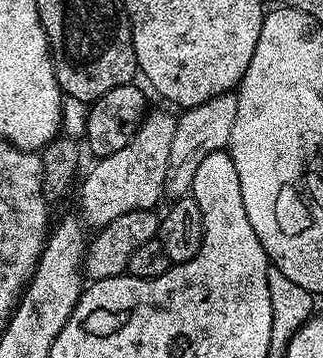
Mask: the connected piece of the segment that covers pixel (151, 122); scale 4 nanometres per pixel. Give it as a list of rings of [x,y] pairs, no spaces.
[[[151,109],[134,138],[128,140],[120,152],[112,152],[112,156],[99,158],[93,163],[95,166],[87,172],[78,194],[78,206],[82,209],[80,218],[87,227],[101,228],[112,224],[112,220],[124,216],[124,212],[154,210],[158,200],[163,199],[169,152],[177,126],[177,117],[166,110]]]

